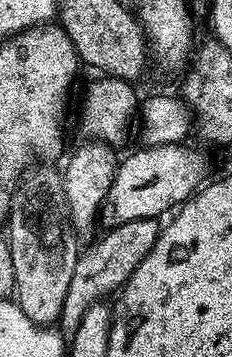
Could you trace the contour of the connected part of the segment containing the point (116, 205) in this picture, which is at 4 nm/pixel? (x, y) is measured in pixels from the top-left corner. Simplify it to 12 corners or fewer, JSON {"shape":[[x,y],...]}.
{"shape":[[142,145],[117,163],[104,225],[160,219],[193,197],[209,162]]}

